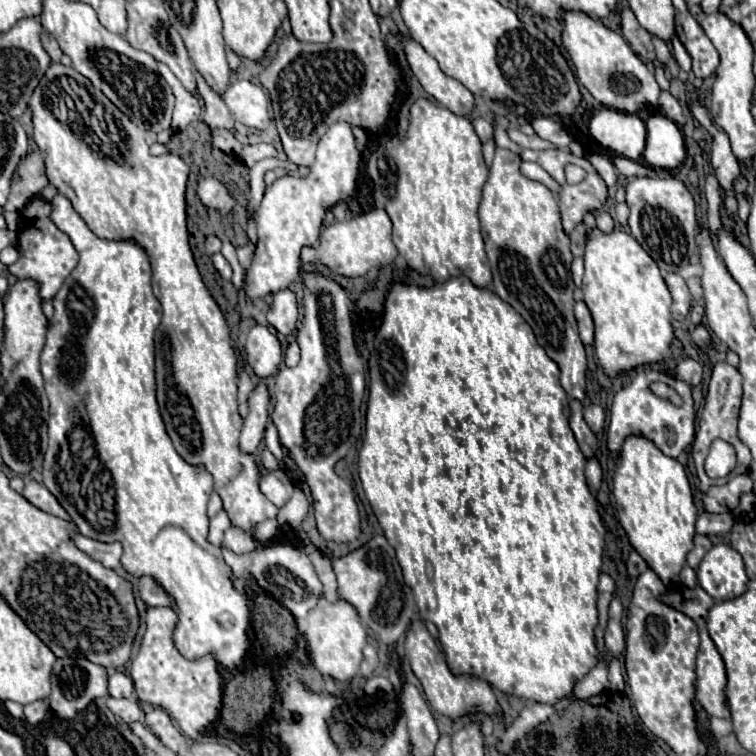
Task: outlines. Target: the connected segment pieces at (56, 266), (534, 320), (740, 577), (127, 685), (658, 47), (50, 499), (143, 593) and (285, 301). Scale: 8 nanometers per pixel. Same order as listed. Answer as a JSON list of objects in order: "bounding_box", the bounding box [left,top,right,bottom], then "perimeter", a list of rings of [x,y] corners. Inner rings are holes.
[{"bounding_box":[9,196,79,300],"perimeter":[[[41,196],[29,198],[21,210],[17,250],[19,250],[19,260],[9,266],[9,274],[13,274],[17,280],[21,278],[35,280],[39,284],[39,296],[43,300],[51,300],[55,296],[59,286],[65,282],[65,278],[79,262],[79,254],[75,254],[71,240],[51,222],[51,202]],[[25,220],[27,220],[27,228],[25,228]]]},{"bounding_box":[479,148,585,400],"perimeter":[[[497,148],[479,204],[481,232],[493,272],[493,290],[533,328],[547,356],[559,364],[561,386],[571,400],[585,400],[585,348],[573,316],[573,280],[569,236],[561,226],[557,196],[519,170],[521,158]]]},{"bounding_box":[697,544,747,602],"perimeter":[[[715,544],[697,568],[699,586],[717,602],[737,598],[745,592],[747,574],[743,558],[727,544]]]},{"bounding_box":[109,672,133,698],"perimeter":[[[115,672],[109,676],[109,694],[113,698],[131,698],[133,682],[125,672]]]},{"bounding_box":[653,36,671,64],"perimeter":[[[653,36],[653,46],[655,46],[657,60],[661,60],[663,64],[667,64],[667,60],[669,60],[669,54],[671,54],[669,46],[667,46],[667,44],[665,44],[661,38],[657,38],[657,36]]]},{"bounding_box":[23,480,71,522],"perimeter":[[[29,480],[27,486],[25,486],[25,490],[23,490],[23,496],[25,496],[33,506],[37,506],[37,508],[43,510],[43,512],[49,512],[49,514],[53,514],[53,516],[57,516],[57,518],[63,518],[63,520],[67,520],[67,522],[71,520],[69,514],[63,510],[63,506],[57,502],[57,498],[55,498],[43,484],[37,484],[37,482]]]},{"bounding_box":[139,578,173,606],"perimeter":[[[139,578],[139,598],[147,606],[173,606],[171,598],[163,592],[163,588],[153,578]]]},{"bounding_box":[267,288,299,336],"perimeter":[[[285,288],[285,290],[279,290],[277,294],[273,294],[273,302],[271,302],[271,308],[267,312],[267,322],[279,334],[285,334],[285,336],[291,334],[295,330],[297,316],[299,316],[297,298],[295,298],[295,292],[291,288]]]}]

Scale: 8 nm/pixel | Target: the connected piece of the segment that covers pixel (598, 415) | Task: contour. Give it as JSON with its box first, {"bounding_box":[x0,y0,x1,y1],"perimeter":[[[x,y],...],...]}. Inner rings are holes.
{"bounding_box":[583,406,605,434],"perimeter":[[[585,406],[583,408],[583,418],[585,418],[585,422],[587,422],[587,426],[595,432],[595,434],[599,434],[601,430],[603,430],[603,426],[605,426],[605,412],[603,412],[603,408],[601,406]]]}

